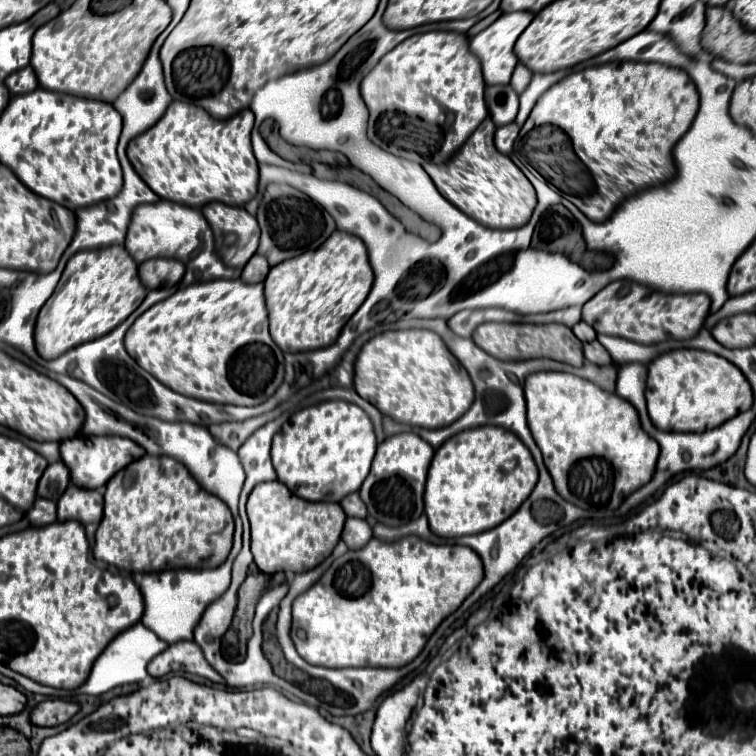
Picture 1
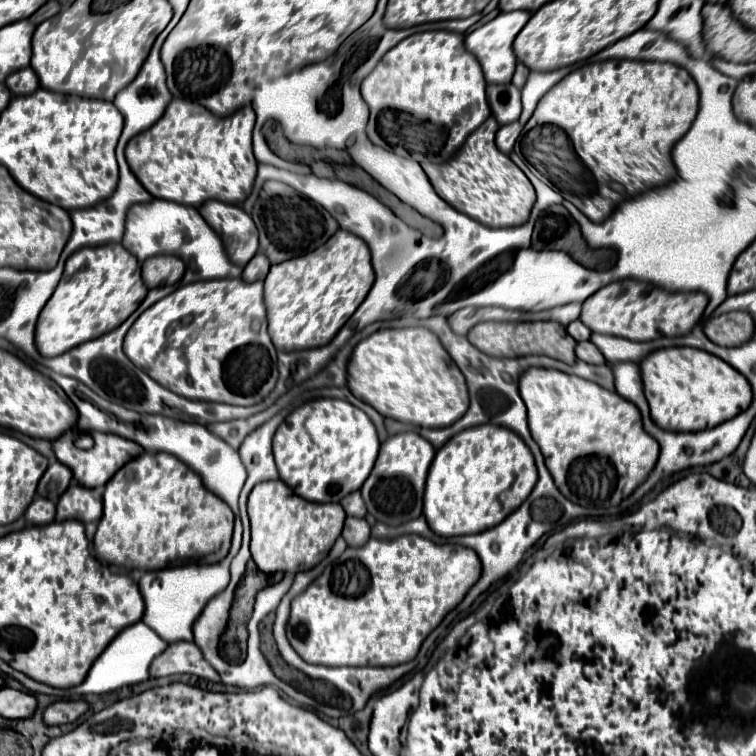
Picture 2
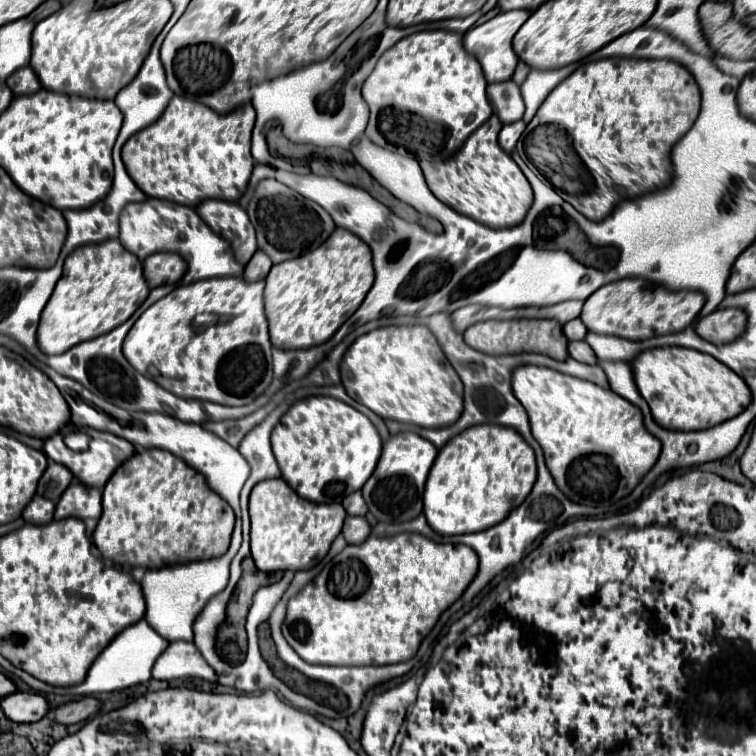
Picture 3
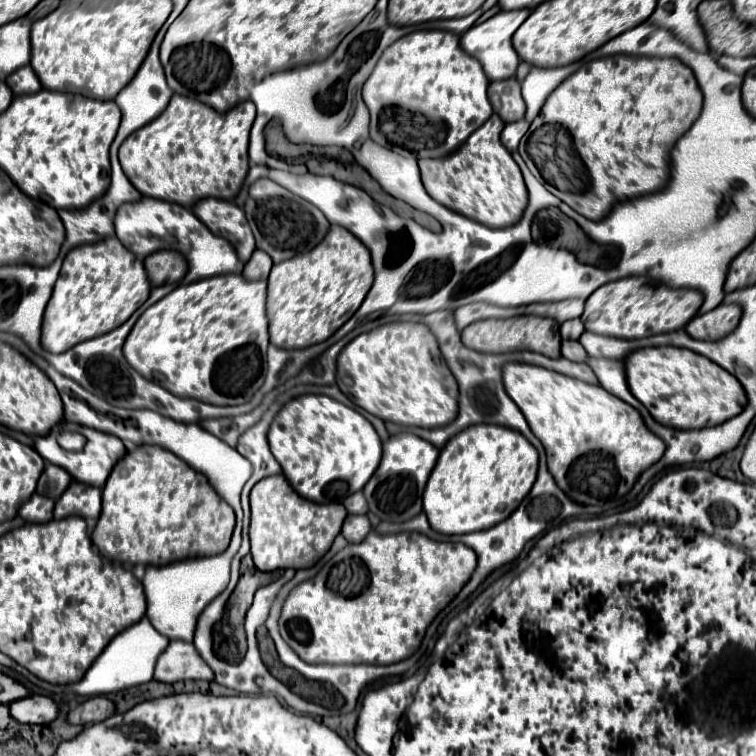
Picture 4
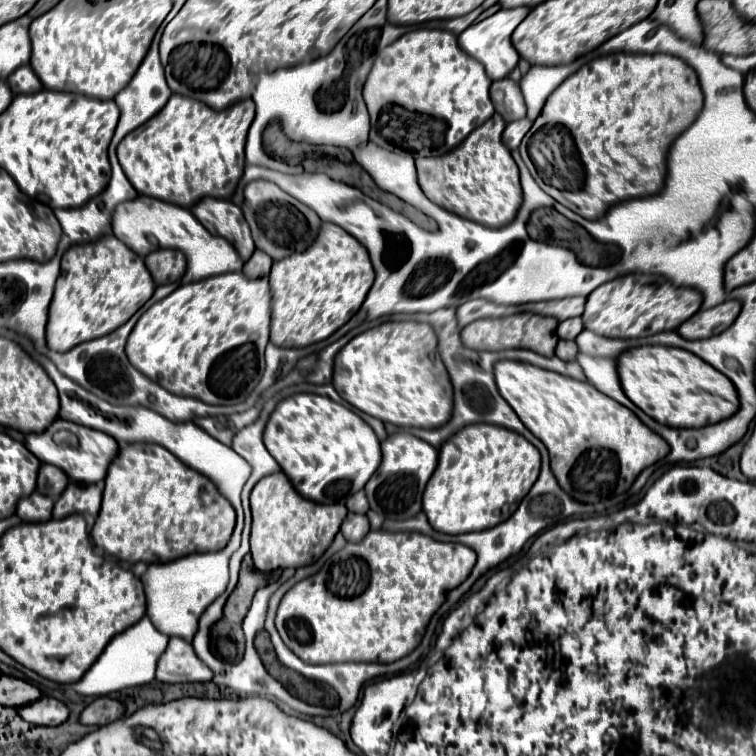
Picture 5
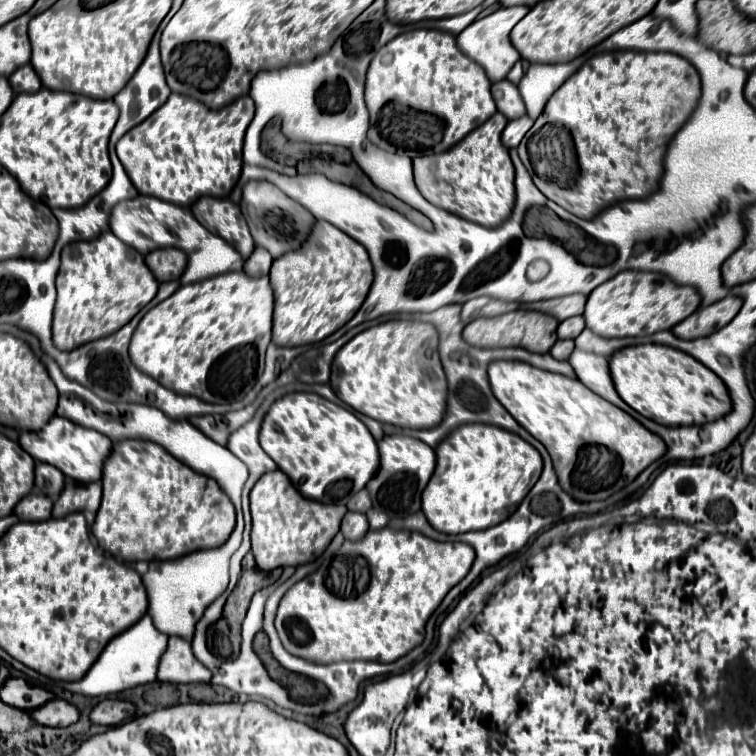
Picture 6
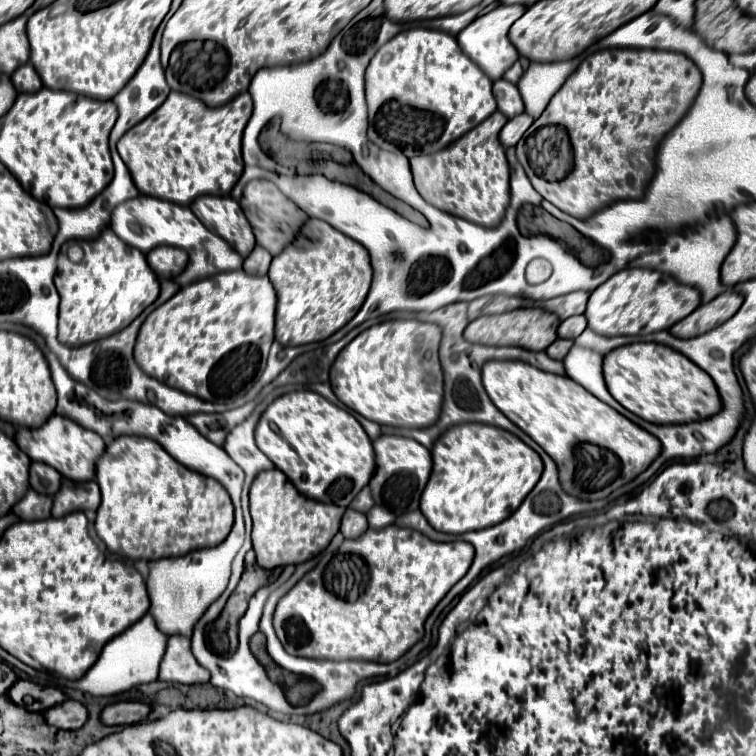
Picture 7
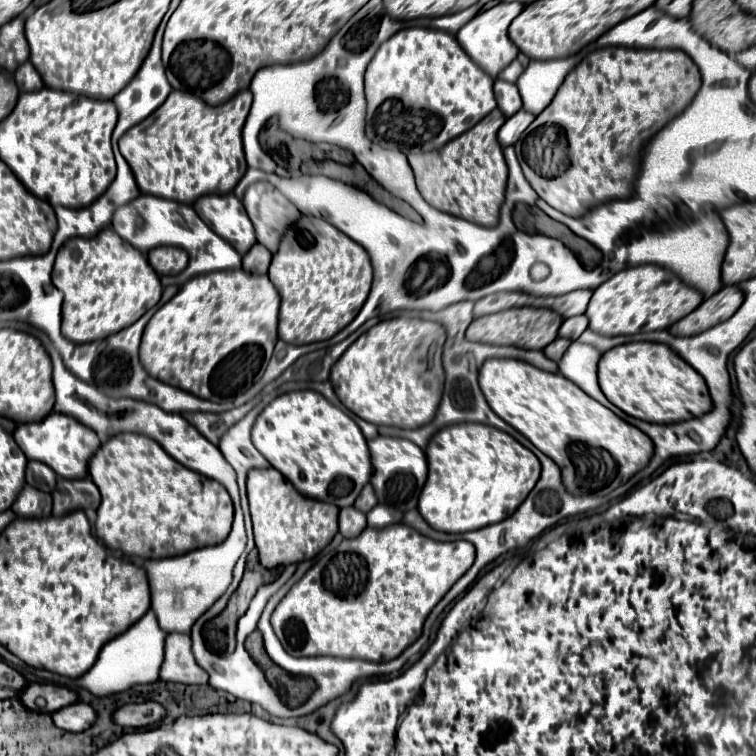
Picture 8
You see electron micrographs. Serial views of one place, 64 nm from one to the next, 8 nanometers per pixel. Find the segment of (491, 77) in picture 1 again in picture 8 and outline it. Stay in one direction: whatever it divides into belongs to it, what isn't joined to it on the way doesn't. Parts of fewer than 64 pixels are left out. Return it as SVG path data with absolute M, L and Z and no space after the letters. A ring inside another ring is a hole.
M500 2L496 4L494 8L486 10L486 12L480 12L476 14L466 26L460 28L460 32L456 34L462 50L482 68L486 70L492 78L496 78L516 56L518 56L518 48L512 44L512 40L508 38L508 26L510 22L524 10L522 4L506 4L506 2Z

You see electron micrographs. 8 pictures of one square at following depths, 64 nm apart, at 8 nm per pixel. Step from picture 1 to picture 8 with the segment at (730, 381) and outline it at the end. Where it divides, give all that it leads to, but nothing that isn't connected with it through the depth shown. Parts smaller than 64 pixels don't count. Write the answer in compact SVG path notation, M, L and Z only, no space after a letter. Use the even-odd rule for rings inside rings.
M630 342L602 354L598 366L600 388L626 414L654 424L672 424L700 418L712 408L704 378L670 346L658 342Z

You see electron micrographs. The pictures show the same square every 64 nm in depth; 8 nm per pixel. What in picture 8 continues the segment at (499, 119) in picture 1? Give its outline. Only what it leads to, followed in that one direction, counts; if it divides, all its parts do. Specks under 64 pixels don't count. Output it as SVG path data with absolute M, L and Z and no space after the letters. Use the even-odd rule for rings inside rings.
M496 80L494 82L494 96L496 96L498 108L504 112L506 118L514 116L522 108L522 100L520 100L516 84L510 84L510 82L504 82L504 80Z

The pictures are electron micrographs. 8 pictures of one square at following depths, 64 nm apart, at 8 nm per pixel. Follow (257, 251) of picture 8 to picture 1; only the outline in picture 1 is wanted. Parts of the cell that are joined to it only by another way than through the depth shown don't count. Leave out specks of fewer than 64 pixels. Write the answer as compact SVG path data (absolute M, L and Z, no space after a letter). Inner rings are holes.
M254 254L242 270L242 280L244 282L264 282L264 278L268 276L268 270L270 270L270 266L268 266L266 258Z

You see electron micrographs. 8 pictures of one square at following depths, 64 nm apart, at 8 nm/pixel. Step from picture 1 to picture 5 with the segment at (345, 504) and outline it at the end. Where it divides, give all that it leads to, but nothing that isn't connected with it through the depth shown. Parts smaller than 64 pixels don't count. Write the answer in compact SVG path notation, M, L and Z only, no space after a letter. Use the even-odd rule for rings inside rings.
M364 490L356 492L354 496L350 496L350 500L346 502L346 508L348 508L350 512L356 512L356 514L366 514L366 512L368 512L368 500L366 500Z

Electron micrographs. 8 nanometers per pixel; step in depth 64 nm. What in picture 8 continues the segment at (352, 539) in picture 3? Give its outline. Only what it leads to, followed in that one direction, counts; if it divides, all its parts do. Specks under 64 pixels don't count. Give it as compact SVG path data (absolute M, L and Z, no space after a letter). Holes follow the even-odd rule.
M354 506L340 510L340 534L344 538L354 538L366 528L366 516Z

